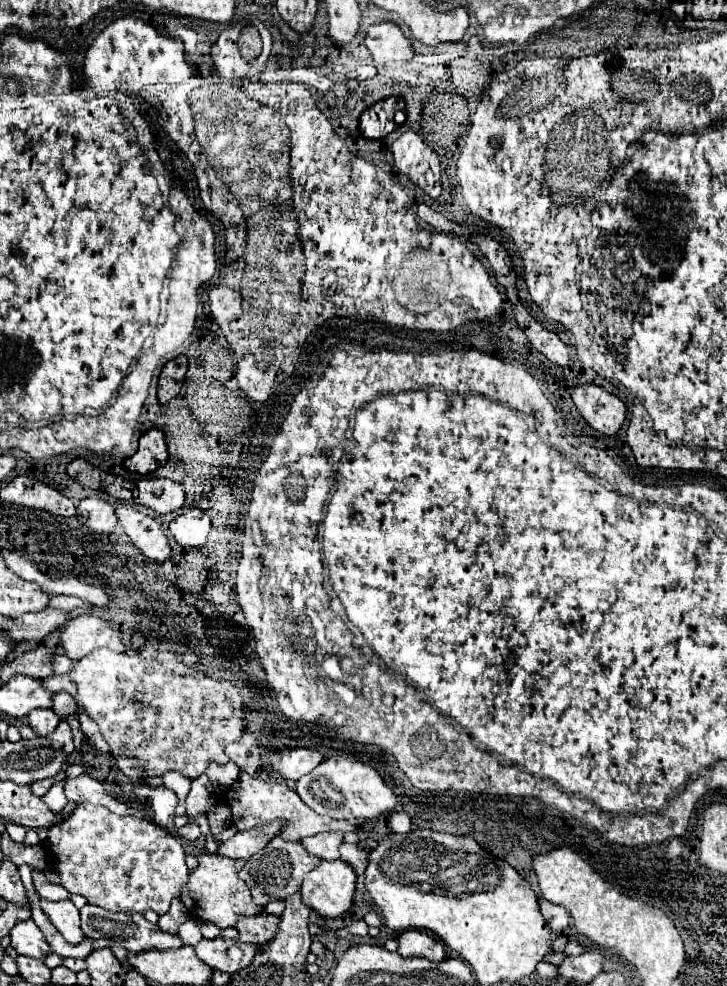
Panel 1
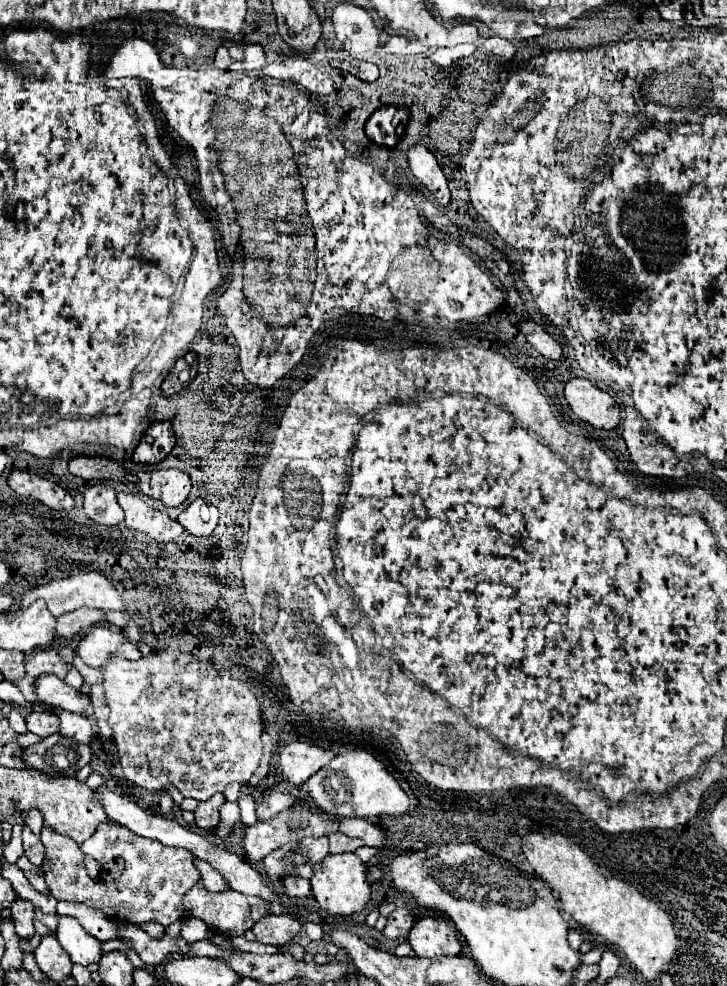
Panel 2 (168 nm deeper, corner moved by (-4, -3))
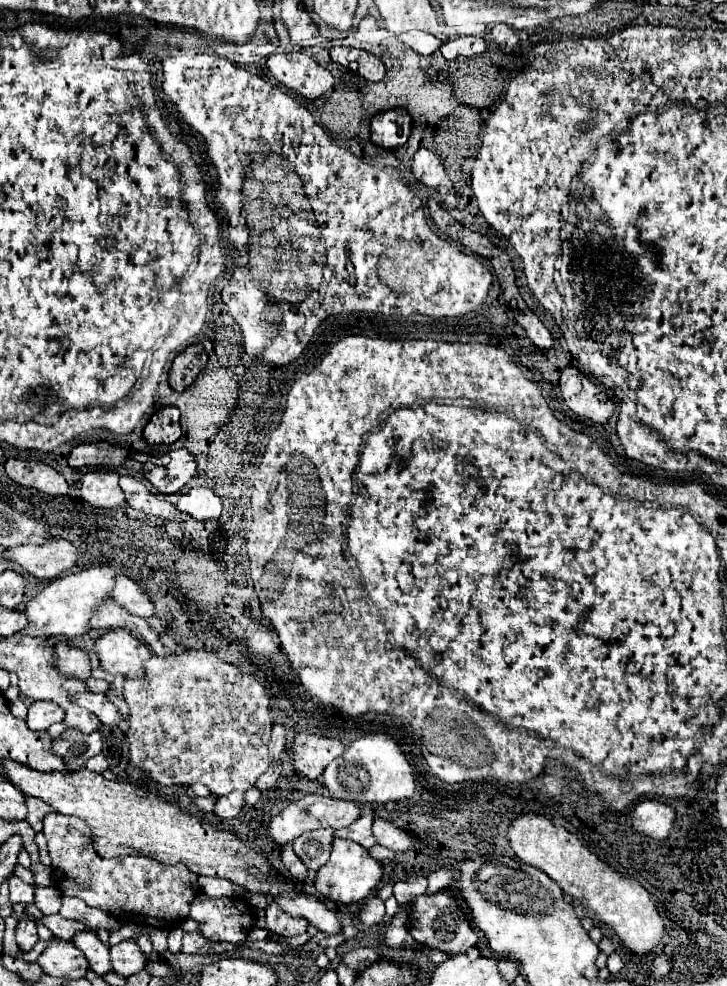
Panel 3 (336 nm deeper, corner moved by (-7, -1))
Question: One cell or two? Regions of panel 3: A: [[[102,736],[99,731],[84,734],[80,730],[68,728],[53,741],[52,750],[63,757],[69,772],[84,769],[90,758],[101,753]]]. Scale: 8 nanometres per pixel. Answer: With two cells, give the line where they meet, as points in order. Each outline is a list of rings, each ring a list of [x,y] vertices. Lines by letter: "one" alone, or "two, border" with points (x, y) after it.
A: one

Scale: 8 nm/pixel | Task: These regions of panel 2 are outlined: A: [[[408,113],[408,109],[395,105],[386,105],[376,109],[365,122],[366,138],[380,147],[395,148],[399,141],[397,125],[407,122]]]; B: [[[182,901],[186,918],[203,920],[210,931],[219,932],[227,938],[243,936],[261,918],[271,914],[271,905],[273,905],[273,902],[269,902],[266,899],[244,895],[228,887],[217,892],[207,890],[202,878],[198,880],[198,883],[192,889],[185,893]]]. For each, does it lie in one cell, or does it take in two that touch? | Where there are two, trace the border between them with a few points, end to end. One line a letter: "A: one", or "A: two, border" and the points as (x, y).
A: one
B: one

